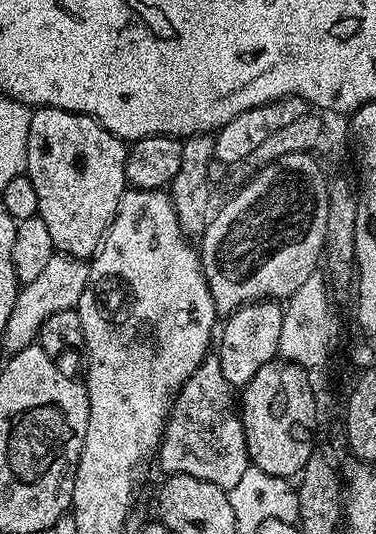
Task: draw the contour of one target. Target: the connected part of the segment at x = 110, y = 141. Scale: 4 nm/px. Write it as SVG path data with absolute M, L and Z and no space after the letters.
M40 107L30 119L28 167L26 176L34 183L38 195L38 215L50 231L53 250L66 257L88 259L100 248L118 211L118 203L126 191L125 142L102 127L95 117L71 113L65 109Z

